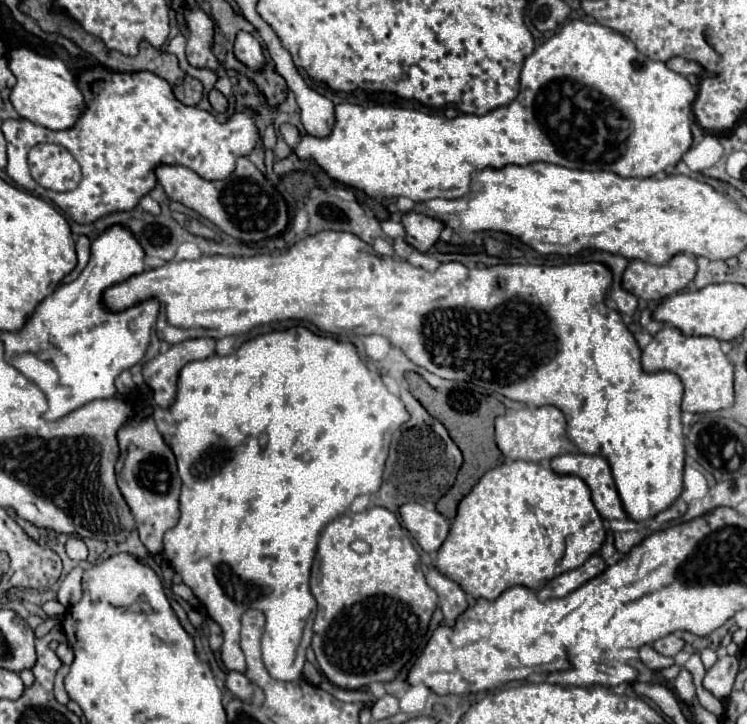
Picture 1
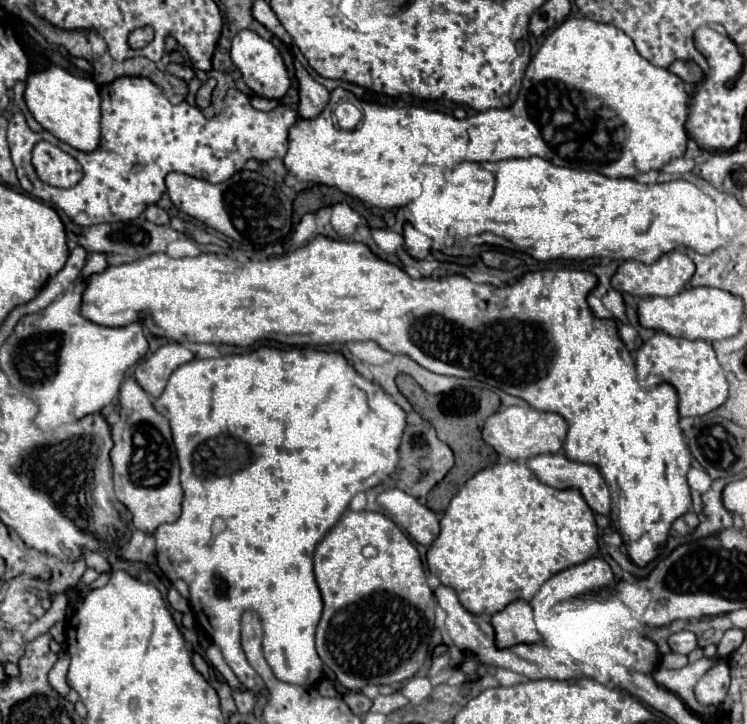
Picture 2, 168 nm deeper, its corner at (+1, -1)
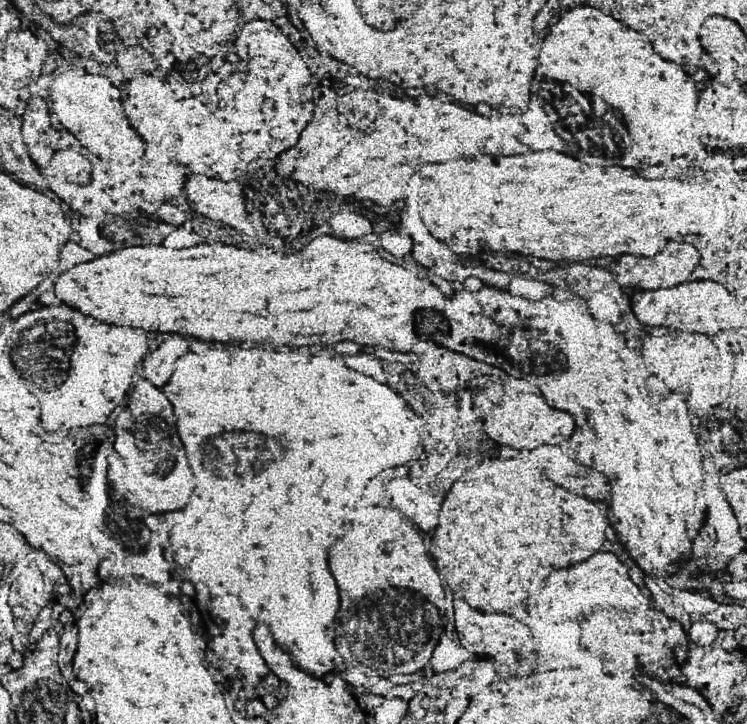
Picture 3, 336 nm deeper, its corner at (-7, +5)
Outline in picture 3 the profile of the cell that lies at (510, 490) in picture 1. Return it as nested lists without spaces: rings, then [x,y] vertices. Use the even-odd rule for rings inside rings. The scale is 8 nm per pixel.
[[[498,457],[472,467],[452,485],[430,551],[452,593],[476,611],[504,613],[524,605],[552,569],[592,557],[602,547],[607,527],[606,512],[597,501],[564,491],[522,457]]]

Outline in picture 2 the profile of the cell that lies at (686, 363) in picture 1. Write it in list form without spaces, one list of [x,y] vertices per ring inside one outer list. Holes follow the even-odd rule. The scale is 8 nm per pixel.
[[[654,333],[636,353],[636,375],[644,389],[658,383],[672,383],[680,397],[682,417],[706,415],[728,401],[728,381],[708,341],[686,341],[668,333]]]

